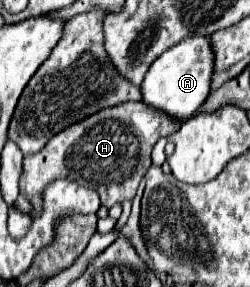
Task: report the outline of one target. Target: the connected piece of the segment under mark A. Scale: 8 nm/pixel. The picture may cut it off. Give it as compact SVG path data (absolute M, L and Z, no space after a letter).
M187 38L173 46L171 50L165 50L147 70L143 82L141 82L141 102L165 112L173 120L189 120L205 102L209 94L209 76L213 70L213 52L209 46L209 38Z

